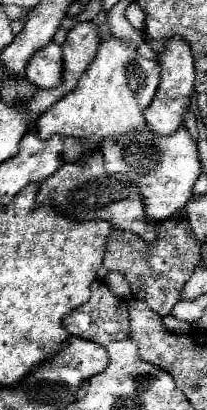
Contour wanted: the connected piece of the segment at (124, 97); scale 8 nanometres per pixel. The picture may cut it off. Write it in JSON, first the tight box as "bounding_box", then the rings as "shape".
{"bounding_box":[37,35,159,153],"shape":[[[109,35],[99,47],[89,69],[79,79],[77,87],[57,101],[47,113],[37,119],[39,137],[71,135],[87,139],[87,153],[99,149],[107,137],[123,137],[129,131],[141,131],[143,109],[151,103],[159,85],[159,65],[153,59],[141,59],[139,51],[129,47],[123,39]]]}

